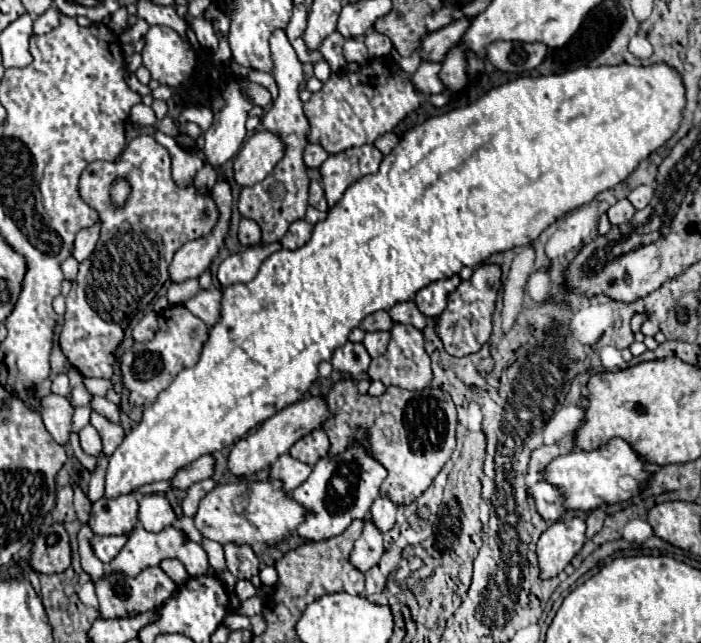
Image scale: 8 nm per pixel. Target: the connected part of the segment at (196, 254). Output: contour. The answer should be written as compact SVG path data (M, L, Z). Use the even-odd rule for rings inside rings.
M213 187L211 191L213 201L219 209L219 221L213 227L213 231L201 239L187 241L173 257L173 263L169 267L171 281L187 281L199 277L211 261L219 255L219 249L223 247L223 241L229 231L231 223L231 193L223 193L223 187Z

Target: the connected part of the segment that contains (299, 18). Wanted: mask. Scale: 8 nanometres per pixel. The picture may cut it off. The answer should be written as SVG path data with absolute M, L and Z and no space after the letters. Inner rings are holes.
M295 5L291 21L289 21L287 29L285 29L289 41L295 41L297 37L301 37L303 31L305 31L305 27L307 27L307 9L303 5Z

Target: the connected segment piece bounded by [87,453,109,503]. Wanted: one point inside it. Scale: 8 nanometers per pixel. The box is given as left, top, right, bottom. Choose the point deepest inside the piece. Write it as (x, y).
(97, 482)

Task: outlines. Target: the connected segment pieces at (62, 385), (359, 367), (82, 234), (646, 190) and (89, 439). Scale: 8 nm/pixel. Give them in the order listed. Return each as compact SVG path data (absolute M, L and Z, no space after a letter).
M55 375L51 391L57 393L57 395L69 395L69 379L67 379L67 375Z
M351 341L337 347L337 351L333 351L333 359L331 359L333 369L337 369L341 373L351 373L353 377L363 375L367 371L369 363L371 363L371 357L365 351L363 343L351 343Z
M95 223L93 227L85 227L85 229L81 229L77 233L75 249L73 249L73 257L77 261L83 261L83 259L87 259L93 253L95 243L99 239L99 231L101 231L101 223Z
M641 185L641 187L633 189L627 199L633 203L635 209L645 209L649 205L651 197L653 197L653 187L651 185Z
M87 425L79 431L79 439L81 439L81 447L85 453L89 455L99 455L101 453L101 437L97 433L97 429L93 425Z

